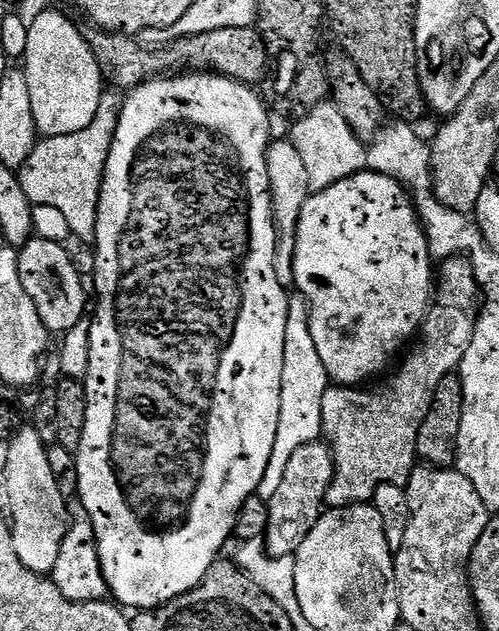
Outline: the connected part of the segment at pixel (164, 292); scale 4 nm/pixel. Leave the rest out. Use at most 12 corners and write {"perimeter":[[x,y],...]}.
{"perimeter":[[251,85],[129,89],[77,499],[109,595],[202,581],[291,297]]}

